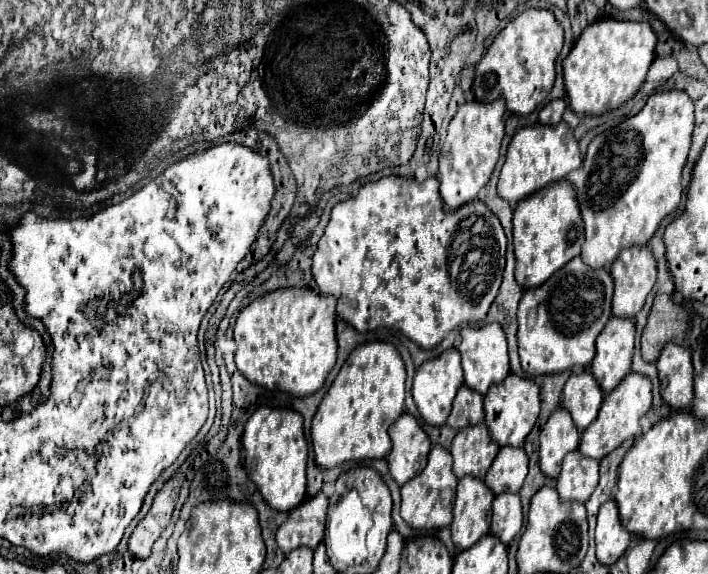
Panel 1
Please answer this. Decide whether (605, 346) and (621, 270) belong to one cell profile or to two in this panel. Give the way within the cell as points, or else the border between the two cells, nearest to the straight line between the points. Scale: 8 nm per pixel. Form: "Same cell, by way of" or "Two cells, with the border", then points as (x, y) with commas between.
Two cells, with the border (613, 314), (616, 317), (625, 317), (634, 320)

